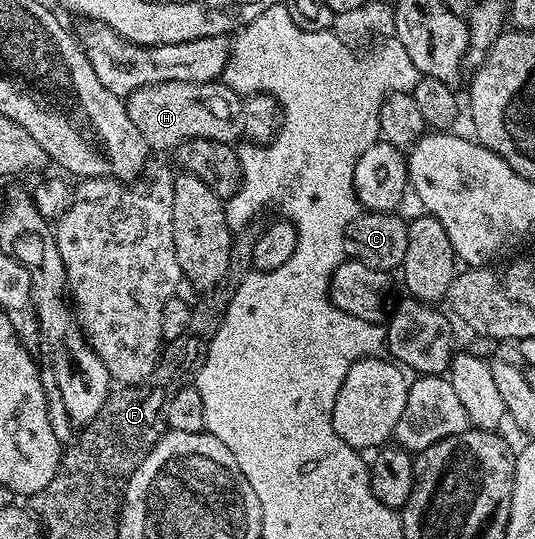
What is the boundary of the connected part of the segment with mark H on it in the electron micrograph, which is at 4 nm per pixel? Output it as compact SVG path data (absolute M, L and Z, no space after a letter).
M162 81L146 85L127 96L126 106L134 129L142 133L153 152L171 152L188 139L213 139L233 145L244 140L249 144L265 144L278 130L278 104L272 96L263 93L243 96L223 81Z

